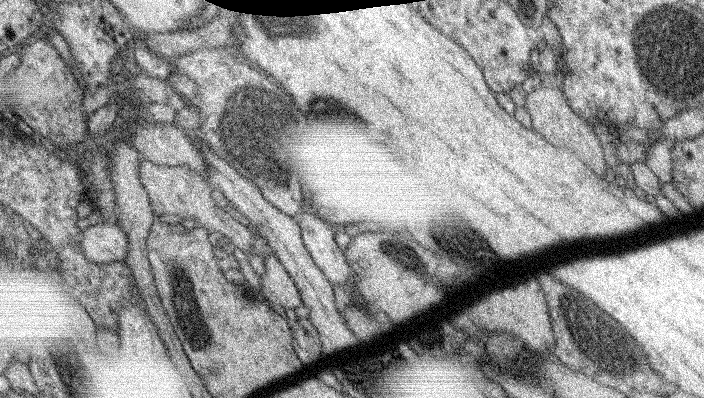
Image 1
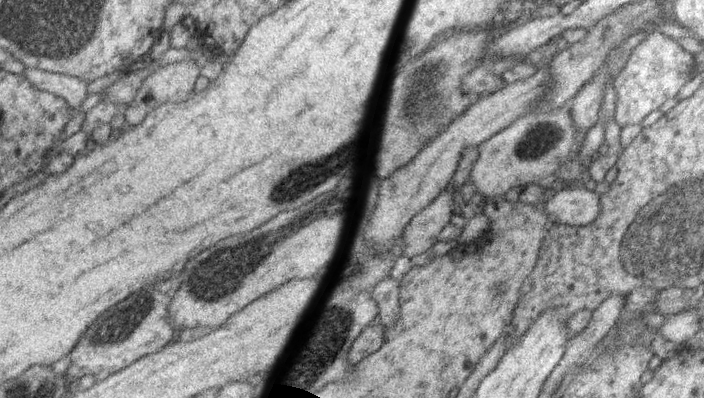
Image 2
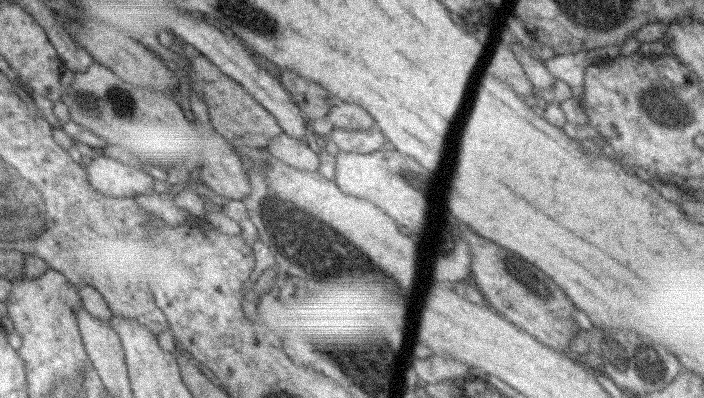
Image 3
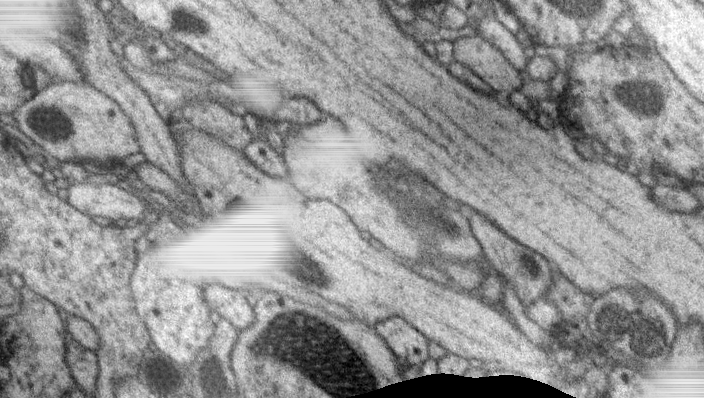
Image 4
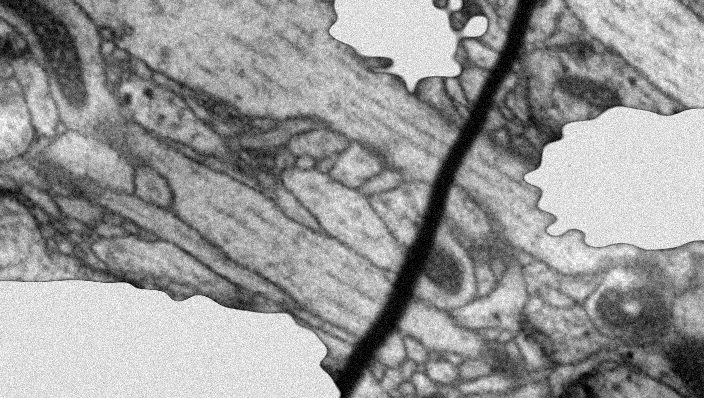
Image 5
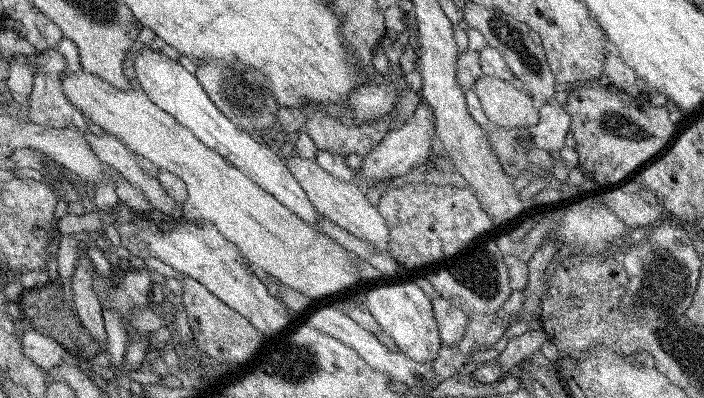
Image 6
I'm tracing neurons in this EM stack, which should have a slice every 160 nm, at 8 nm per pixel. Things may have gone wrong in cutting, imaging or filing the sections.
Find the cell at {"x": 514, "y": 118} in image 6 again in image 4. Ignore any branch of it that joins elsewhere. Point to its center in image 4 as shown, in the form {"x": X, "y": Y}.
{"x": 476, "y": 53}

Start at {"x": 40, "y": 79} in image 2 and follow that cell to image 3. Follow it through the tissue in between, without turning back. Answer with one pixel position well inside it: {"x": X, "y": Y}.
{"x": 570, "y": 68}

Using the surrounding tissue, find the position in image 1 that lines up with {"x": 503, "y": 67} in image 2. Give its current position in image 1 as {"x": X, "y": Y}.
{"x": 190, "y": 104}

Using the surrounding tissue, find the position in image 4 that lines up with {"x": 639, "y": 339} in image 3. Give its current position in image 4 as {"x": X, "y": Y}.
{"x": 637, "y": 323}

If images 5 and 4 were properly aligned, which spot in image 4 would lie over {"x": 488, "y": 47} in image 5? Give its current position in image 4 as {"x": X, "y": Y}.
{"x": 478, "y": 19}

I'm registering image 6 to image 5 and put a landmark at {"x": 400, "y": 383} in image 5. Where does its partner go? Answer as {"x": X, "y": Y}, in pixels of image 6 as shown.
{"x": 432, "y": 387}

